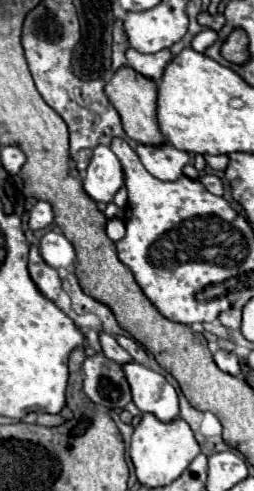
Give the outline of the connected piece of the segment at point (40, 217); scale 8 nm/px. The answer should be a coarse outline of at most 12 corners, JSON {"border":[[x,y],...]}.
{"border":[[37,202],[29,212],[29,228],[41,230],[53,222],[49,202]]}

